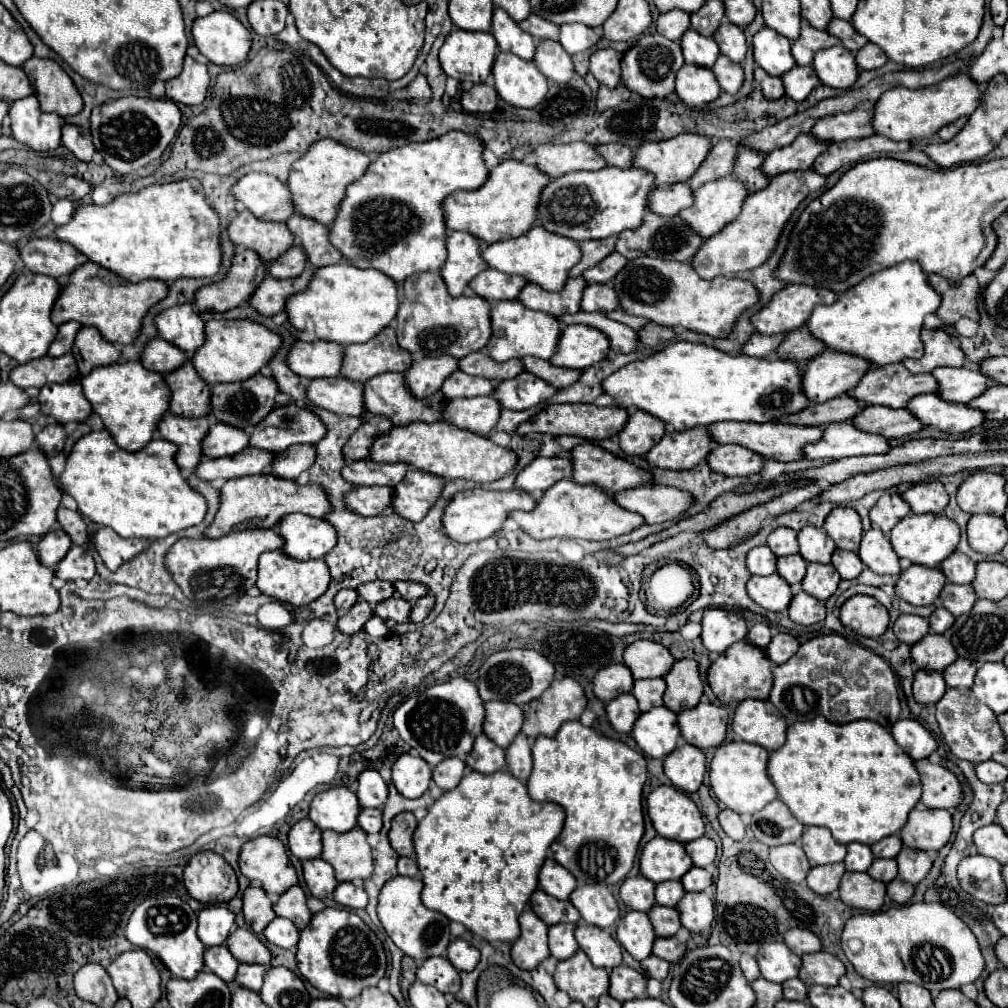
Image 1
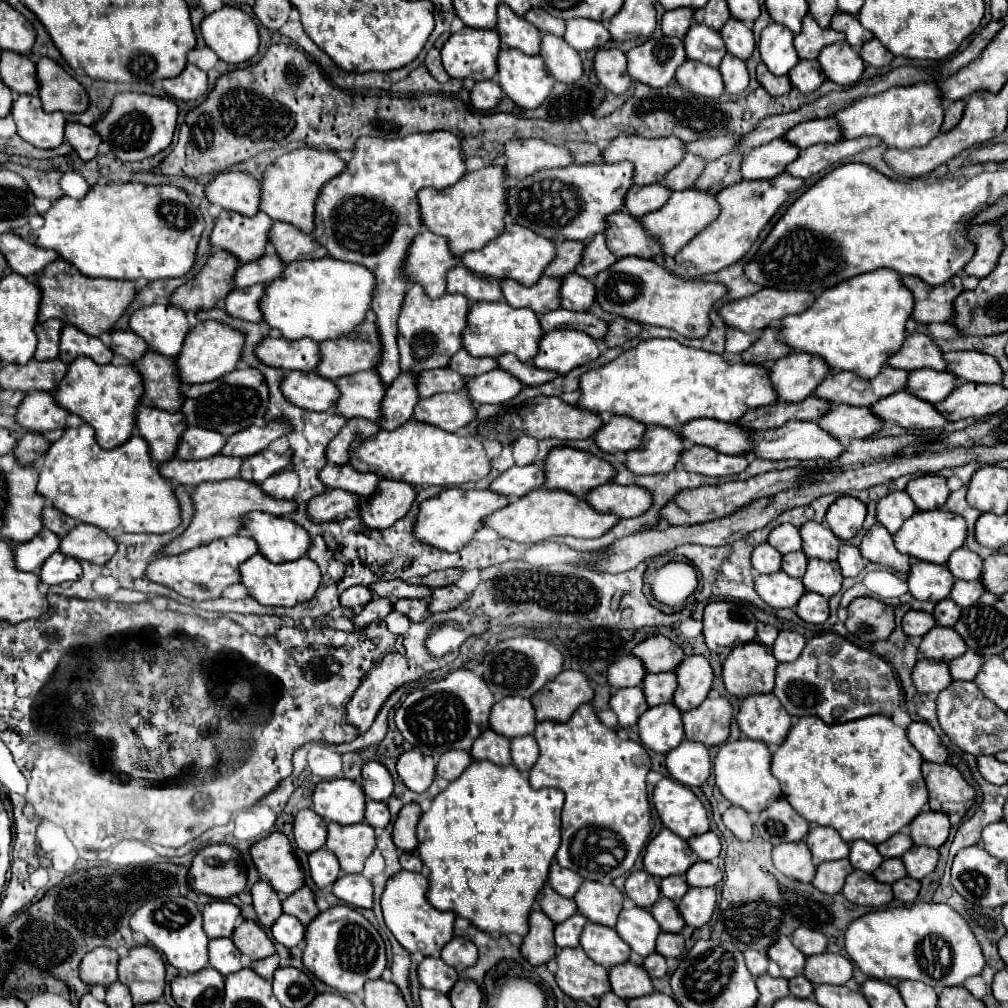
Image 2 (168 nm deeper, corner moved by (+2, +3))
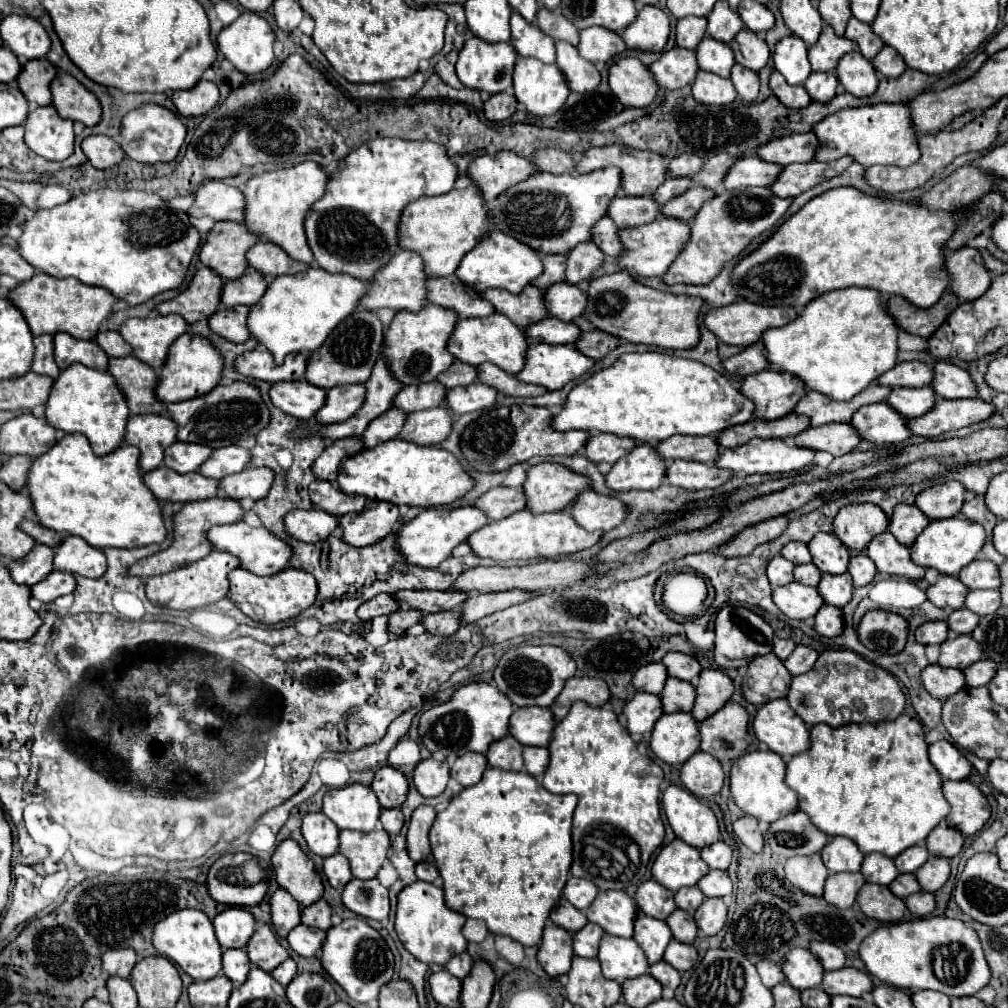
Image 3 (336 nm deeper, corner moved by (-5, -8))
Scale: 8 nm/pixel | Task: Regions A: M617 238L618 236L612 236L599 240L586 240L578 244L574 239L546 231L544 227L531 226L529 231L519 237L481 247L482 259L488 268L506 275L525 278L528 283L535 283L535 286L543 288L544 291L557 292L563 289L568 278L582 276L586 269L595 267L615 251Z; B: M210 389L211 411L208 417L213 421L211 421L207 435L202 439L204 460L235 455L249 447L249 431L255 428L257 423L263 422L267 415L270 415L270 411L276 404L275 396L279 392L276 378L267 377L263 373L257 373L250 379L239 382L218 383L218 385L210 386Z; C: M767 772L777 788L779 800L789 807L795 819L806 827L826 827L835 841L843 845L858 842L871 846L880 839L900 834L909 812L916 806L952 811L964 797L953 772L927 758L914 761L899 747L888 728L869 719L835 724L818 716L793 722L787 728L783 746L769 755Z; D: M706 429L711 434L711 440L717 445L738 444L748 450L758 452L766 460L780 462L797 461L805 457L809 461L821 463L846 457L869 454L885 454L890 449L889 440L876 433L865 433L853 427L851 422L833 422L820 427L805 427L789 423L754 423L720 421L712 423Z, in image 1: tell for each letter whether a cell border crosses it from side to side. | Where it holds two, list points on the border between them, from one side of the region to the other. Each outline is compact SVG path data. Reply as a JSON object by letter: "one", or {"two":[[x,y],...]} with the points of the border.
{"A":{"two":[[578,244],[579,260],[567,272],[568,277]]},"B":{"two":[[213,421],[215,420],[248,431]]},"C":{"two":[[914,761],[913,764],[919,775],[921,786],[920,804]]},"D":{"two":[[822,426],[820,436],[803,448],[804,456]]}}

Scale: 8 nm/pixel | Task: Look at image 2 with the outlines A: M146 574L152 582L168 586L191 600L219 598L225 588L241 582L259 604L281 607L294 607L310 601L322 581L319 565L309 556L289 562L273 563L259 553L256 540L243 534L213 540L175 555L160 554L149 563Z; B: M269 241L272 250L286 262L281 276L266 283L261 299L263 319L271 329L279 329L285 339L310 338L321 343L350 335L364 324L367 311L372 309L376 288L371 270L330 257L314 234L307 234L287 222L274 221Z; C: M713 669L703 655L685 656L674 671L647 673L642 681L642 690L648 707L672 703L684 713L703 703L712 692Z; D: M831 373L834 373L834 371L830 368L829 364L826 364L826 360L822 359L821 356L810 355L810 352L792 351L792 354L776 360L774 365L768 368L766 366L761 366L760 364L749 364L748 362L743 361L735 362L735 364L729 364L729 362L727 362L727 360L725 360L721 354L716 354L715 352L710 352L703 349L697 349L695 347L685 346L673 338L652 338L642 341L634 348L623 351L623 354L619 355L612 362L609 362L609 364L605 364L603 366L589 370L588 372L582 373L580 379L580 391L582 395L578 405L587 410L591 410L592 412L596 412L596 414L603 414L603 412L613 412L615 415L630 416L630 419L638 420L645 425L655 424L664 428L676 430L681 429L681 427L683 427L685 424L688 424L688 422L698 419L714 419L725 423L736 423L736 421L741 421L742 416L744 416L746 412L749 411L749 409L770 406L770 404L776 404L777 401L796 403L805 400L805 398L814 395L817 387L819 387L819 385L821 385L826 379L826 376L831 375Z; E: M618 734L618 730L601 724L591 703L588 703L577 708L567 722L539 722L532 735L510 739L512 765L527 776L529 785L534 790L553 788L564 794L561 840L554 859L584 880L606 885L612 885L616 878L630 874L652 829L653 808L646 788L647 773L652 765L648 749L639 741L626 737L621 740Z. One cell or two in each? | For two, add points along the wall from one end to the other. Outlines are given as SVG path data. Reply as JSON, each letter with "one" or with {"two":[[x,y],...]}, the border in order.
{"A":{"two":[[258,553],[250,556],[239,567],[241,581]]},"B":{"two":[[328,255],[313,259],[297,259],[286,264]]},"C":{"two":[[674,671],[676,687],[671,698],[672,702]]},"D":{"two":[[769,368],[770,380],[778,400]]},"E":{"two":[[532,735],[536,741],[538,752],[537,758],[527,772],[527,775]]}}

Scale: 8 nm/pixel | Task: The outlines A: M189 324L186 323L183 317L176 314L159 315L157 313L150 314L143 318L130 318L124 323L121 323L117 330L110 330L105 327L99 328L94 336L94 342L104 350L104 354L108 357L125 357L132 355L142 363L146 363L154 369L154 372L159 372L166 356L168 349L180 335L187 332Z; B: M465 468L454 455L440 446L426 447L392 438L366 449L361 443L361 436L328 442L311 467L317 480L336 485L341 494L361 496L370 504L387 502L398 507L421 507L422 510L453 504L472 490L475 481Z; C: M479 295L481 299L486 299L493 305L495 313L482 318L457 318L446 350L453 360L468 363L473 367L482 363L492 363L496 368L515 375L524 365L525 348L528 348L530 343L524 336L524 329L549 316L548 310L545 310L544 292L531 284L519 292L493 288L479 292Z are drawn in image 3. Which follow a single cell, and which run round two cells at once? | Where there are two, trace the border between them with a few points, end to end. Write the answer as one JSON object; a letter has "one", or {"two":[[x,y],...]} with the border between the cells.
{"A":{"two":[[117,329],[117,332],[131,348],[131,354]]},"B":{"two":[[364,448],[349,455],[339,464],[336,471],[336,484]]},"C":{"two":[[495,312],[502,313],[513,324],[523,329]]}}

